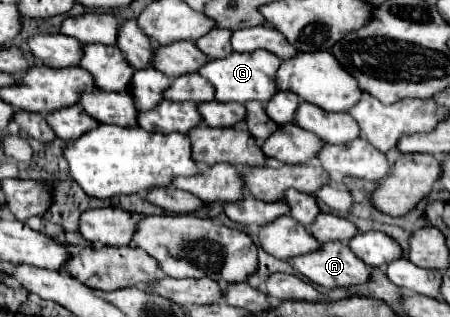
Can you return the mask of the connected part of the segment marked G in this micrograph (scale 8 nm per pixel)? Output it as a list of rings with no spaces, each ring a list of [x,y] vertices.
[[[253,51],[253,53],[231,53],[225,59],[211,59],[201,69],[199,75],[205,77],[215,87],[215,101],[229,103],[245,103],[245,101],[261,101],[267,103],[271,95],[275,95],[277,87],[273,83],[275,71],[279,69],[281,61],[267,51]]]

